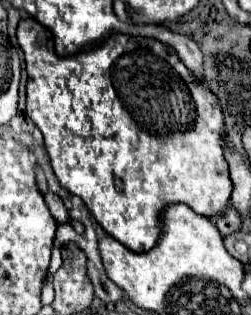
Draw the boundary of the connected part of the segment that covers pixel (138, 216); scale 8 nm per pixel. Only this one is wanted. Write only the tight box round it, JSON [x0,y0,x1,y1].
[16,18,232,252]

